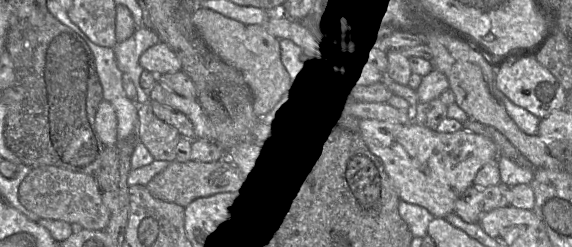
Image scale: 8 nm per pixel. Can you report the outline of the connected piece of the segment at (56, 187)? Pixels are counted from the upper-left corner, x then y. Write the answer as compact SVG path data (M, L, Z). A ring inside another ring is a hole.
M56 166L32 169L21 182L18 195L21 204L40 218L79 224L88 230L105 230L111 215L93 176Z

